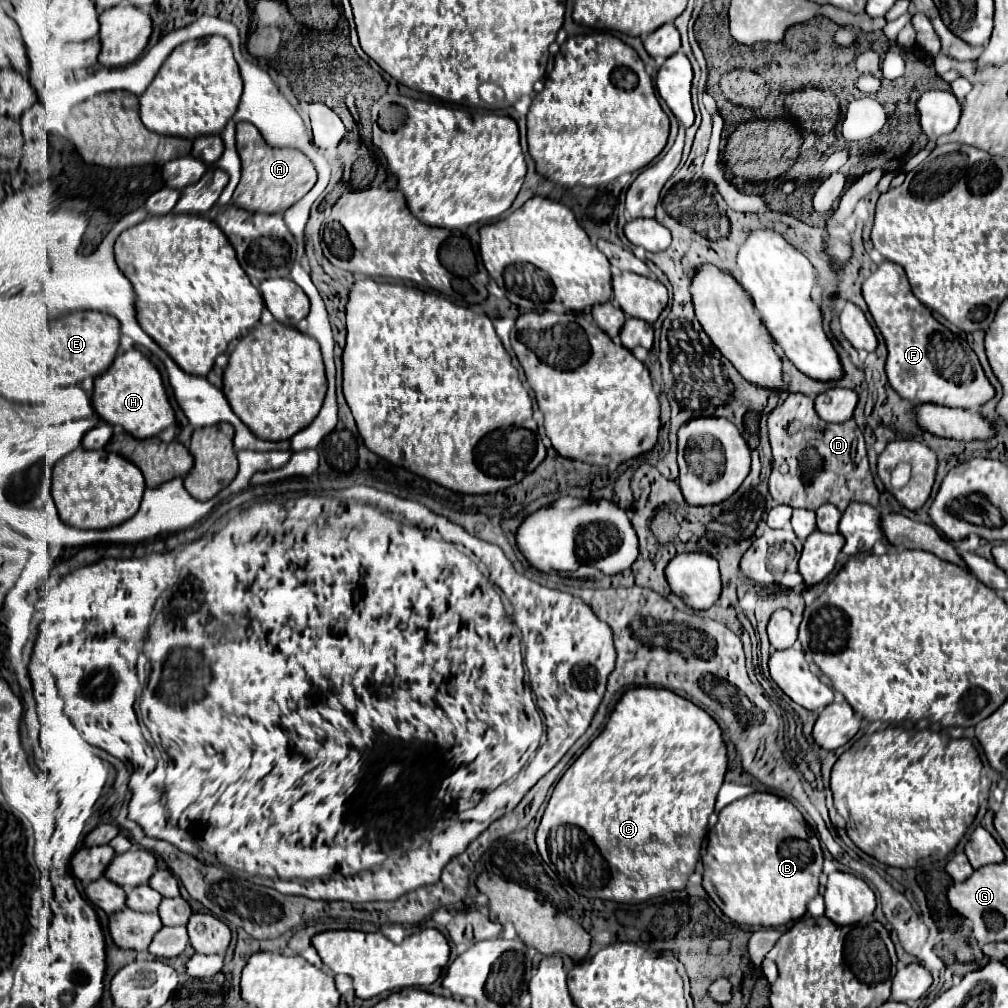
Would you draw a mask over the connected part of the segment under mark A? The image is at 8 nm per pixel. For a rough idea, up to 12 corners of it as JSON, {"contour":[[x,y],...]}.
{"contour":[[236,125],[242,179],[232,203],[284,213],[316,183],[302,151]]}

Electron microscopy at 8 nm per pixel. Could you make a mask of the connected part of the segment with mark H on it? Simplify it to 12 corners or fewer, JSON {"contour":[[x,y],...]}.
{"contour":[[138,349],[94,381],[106,423],[150,439],[176,423],[158,369]]}

